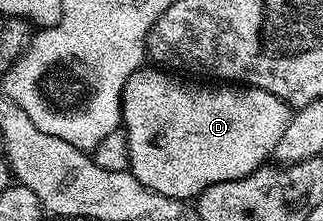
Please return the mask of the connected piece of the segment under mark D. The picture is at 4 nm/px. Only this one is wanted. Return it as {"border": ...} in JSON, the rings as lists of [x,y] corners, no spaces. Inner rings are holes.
{"border":[[[147,64],[133,72],[133,76],[129,76],[129,80],[123,89],[123,120],[121,126],[122,129],[127,131],[127,139],[129,140],[129,172],[134,178],[141,180],[141,184],[145,184],[145,188],[149,188],[153,192],[161,192],[161,196],[194,200],[198,198],[202,190],[213,184],[221,184],[225,180],[237,180],[249,176],[258,166],[264,165],[274,155],[277,140],[281,140],[281,136],[285,132],[285,124],[289,124],[289,120],[292,118],[292,107],[284,104],[277,96],[259,90],[255,86],[244,86],[242,84],[186,86],[185,83],[178,82],[175,78],[178,77],[174,73]]]}

